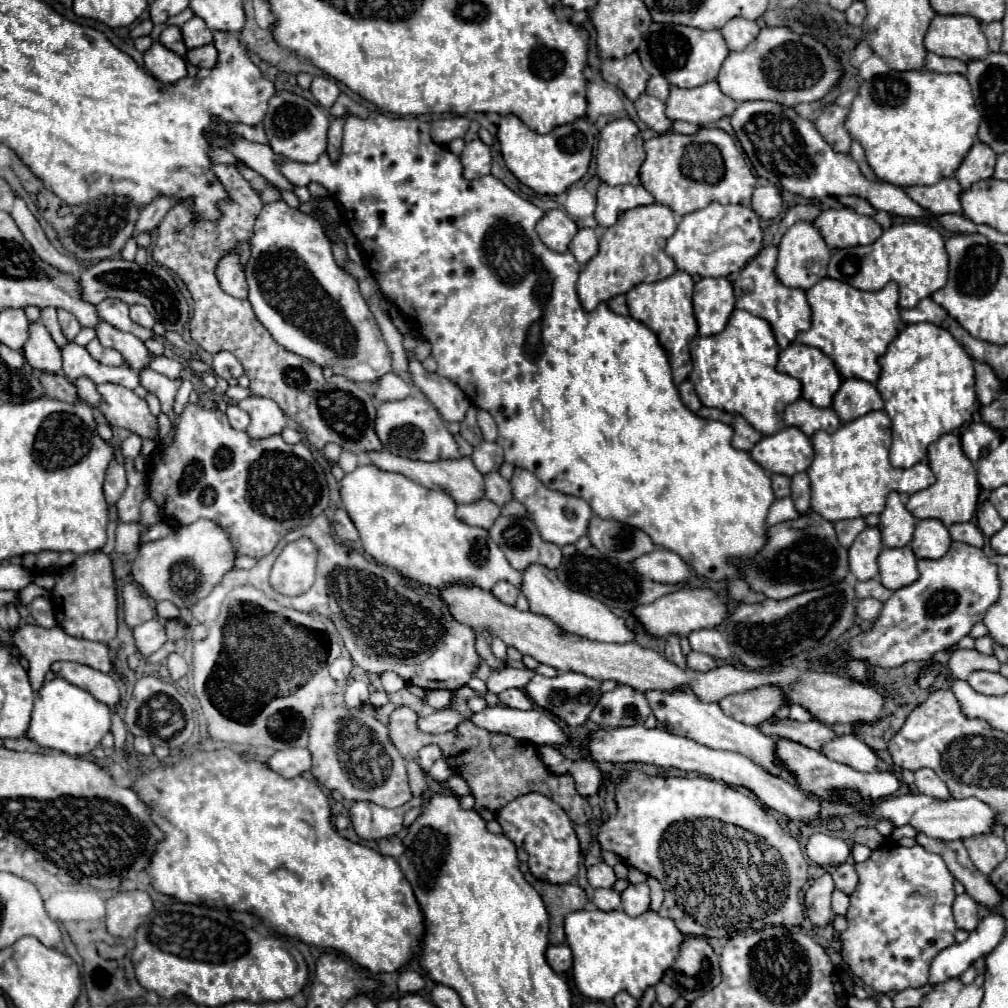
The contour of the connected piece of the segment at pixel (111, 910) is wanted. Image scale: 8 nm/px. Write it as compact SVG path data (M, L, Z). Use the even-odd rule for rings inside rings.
M142 890L118 892L106 900L106 926L112 936L128 938L152 912L152 898Z

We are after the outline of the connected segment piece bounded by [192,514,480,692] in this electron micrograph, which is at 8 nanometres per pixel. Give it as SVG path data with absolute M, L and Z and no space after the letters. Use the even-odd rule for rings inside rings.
M324 514L314 518L308 526L296 528L288 532L274 552L260 558L258 564L250 570L232 570L224 576L222 584L212 590L212 594L196 606L192 606L192 614L198 622L206 624L216 618L222 604L222 592L228 592L240 584L250 584L262 588L270 598L278 604L302 612L316 612L328 616L338 634L344 640L344 646L352 654L356 666L372 674L396 672L408 684L420 686L424 690L456 690L474 676L480 656L474 648L474 632L470 626L456 622L440 596L434 590L420 586L404 578L400 572L366 558L350 546L338 544L332 534ZM298 538L310 538L318 548L318 566L316 566L316 582L302 596L282 596L278 594L268 578L274 560L280 550Z

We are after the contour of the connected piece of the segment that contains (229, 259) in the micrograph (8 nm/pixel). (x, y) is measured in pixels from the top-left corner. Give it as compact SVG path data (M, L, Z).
M236 246L230 248L224 256L220 256L216 264L216 278L224 292L228 292L234 298L246 298L248 284L244 278L244 270L242 270L240 254Z

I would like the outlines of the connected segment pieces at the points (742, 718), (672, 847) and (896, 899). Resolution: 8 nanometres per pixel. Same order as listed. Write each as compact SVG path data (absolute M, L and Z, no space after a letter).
M764 684L740 694L730 694L728 698L722 698L720 708L744 724L760 724L768 720L776 710L790 704L788 694L780 690L776 684Z
M628 772L618 786L616 804L616 814L598 828L600 846L620 856L628 868L636 868L662 884L666 898L658 914L670 918L682 934L728 938L766 926L794 928L802 924L804 904L800 890L808 882L808 862L798 840L780 828L760 800L712 778L652 778L640 772Z
M900 844L878 846L872 850L870 858L862 864L856 864L858 886L850 894L850 908L846 914L848 928L840 932L842 958L850 974L860 978L874 992L892 994L904 988L918 988L928 982L928 970L932 958L954 944L956 922L952 916L952 904L956 898L954 876L938 854L924 850L922 846L904 848Z

